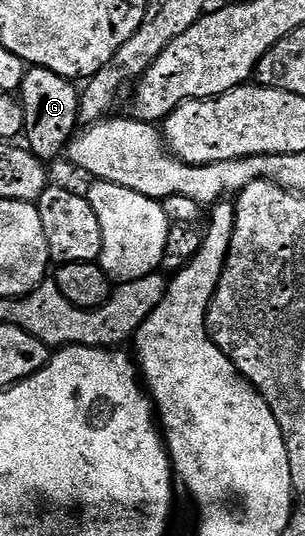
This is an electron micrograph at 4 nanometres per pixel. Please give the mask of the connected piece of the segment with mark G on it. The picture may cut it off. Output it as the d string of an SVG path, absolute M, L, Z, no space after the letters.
M28 66L25 81L17 95L23 100L25 113L23 130L26 146L39 159L52 161L51 159L57 158L58 155L62 156L66 152L67 144L71 142L80 126L80 94L80 88L72 80L53 73L53 69Z

